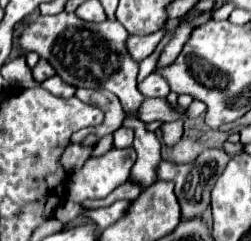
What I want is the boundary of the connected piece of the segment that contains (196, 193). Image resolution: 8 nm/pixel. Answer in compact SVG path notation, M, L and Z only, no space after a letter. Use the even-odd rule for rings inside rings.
M210 147L210 149L202 151L198 155L198 159L188 163L188 165L178 165L178 163L170 163L170 161L162 161L160 163L158 177L164 177L166 181L174 181L176 183L176 197L178 197L178 203L180 203L180 209L182 209L182 221L200 217L210 207L212 187L214 187L216 179L222 175L222 171L228 165L228 161L230 161L230 153L226 153L224 149ZM182 177L184 177L184 193L182 193Z

